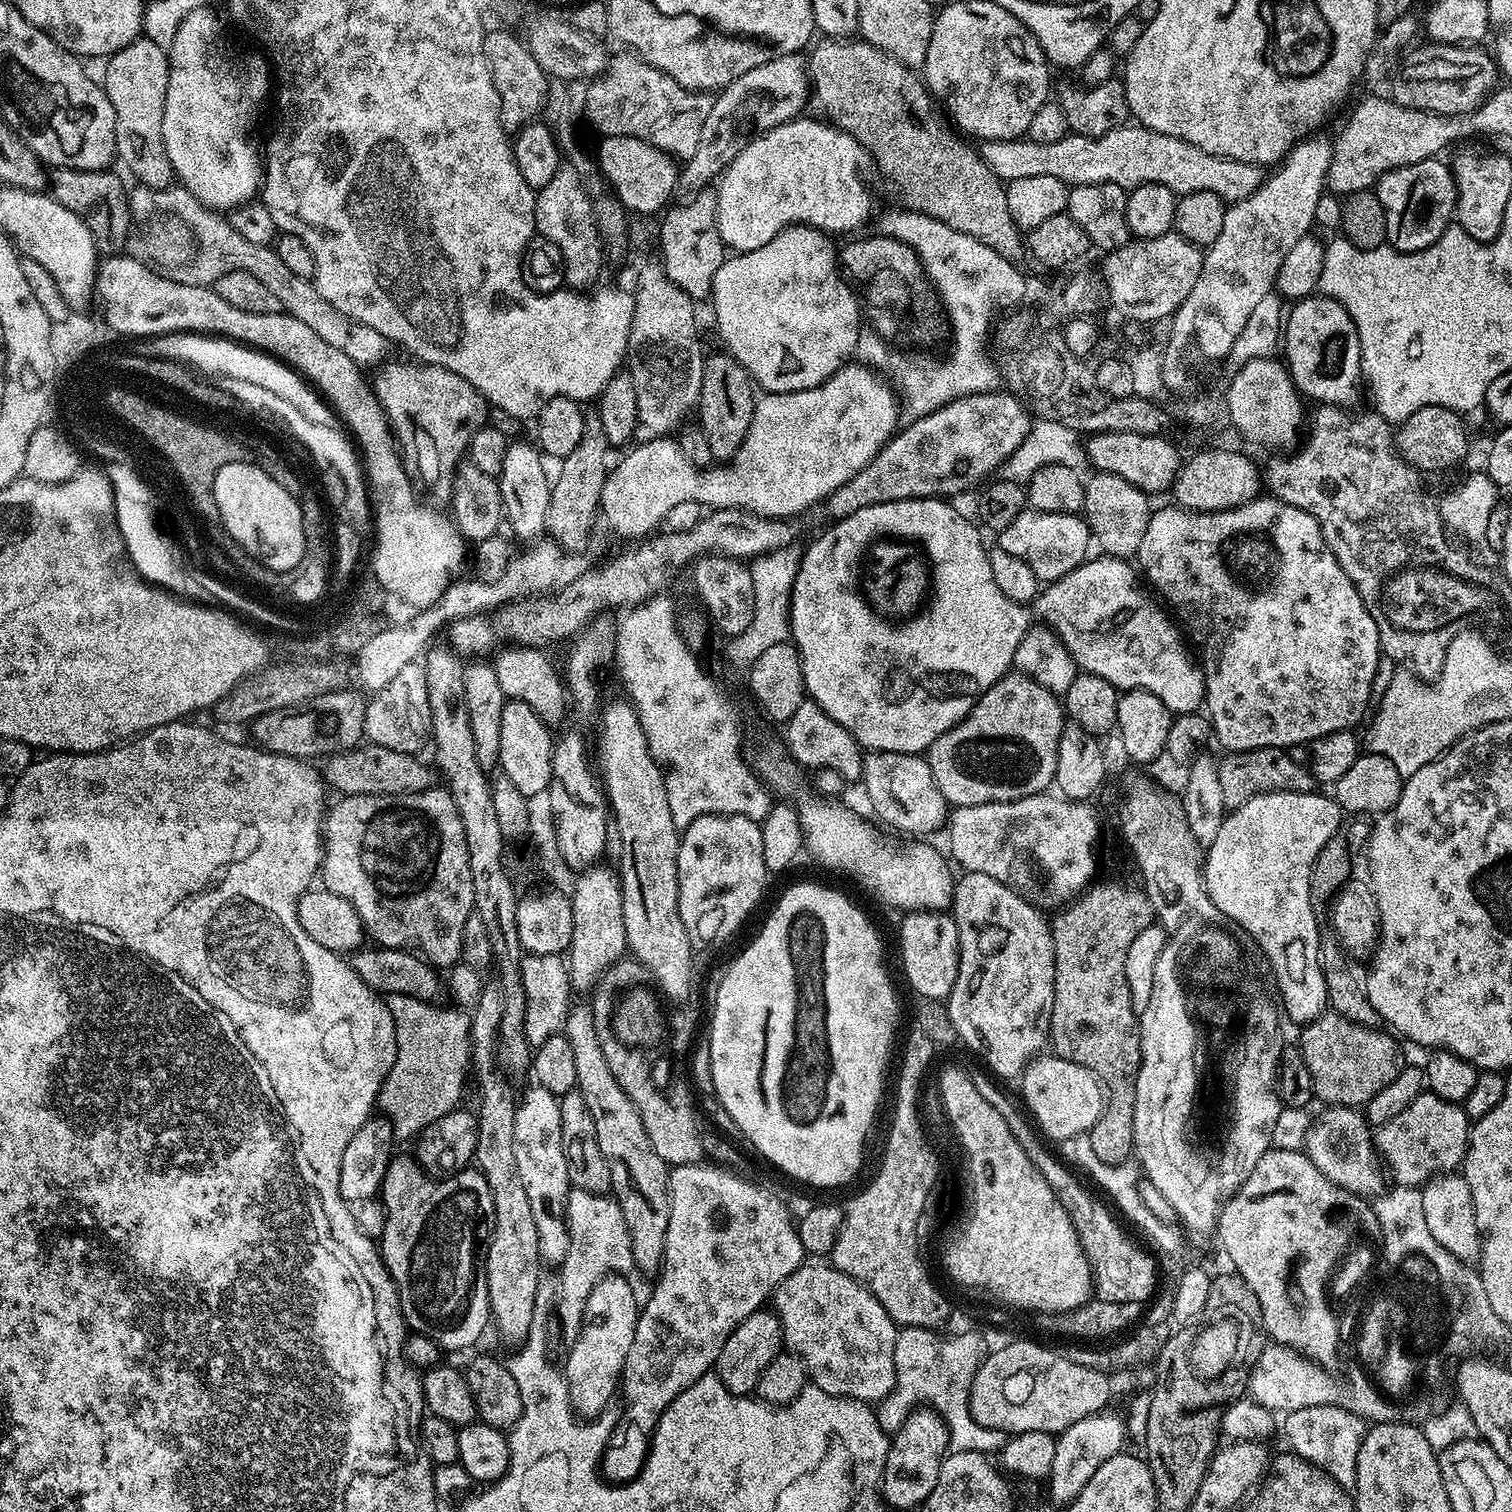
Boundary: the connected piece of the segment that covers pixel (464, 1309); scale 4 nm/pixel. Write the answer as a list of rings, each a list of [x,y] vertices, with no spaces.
[[[393,1155],[384,1175],[382,1199],[386,1210],[386,1230],[378,1241],[378,1252],[383,1256],[384,1264],[396,1283],[396,1289],[400,1295],[400,1312],[404,1316],[405,1325],[412,1332],[421,1332],[424,1336],[429,1336],[434,1343],[440,1345],[441,1349],[448,1351],[449,1348],[450,1351],[456,1352],[459,1348],[470,1347],[483,1334],[484,1327],[487,1324],[489,1327],[490,1324],[491,1300],[487,1290],[487,1252],[490,1250],[492,1231],[495,1230],[494,1198],[491,1196],[491,1188],[487,1185],[486,1178],[475,1167],[466,1167],[445,1178],[430,1178],[428,1173],[421,1168],[420,1161],[411,1155],[408,1156]]]

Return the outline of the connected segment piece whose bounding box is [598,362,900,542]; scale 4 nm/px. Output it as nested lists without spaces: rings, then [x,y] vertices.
[[[849,362],[817,388],[761,395],[756,401],[754,418],[750,418],[746,438],[732,459],[719,466],[694,467],[672,438],[648,438],[645,444],[637,443],[628,450],[633,452],[625,451],[616,469],[613,467],[607,473],[601,490],[599,519],[604,519],[610,531],[632,540],[628,542],[636,542],[653,535],[659,529],[656,527],[667,521],[670,510],[674,510],[678,502],[691,500],[708,510],[738,508],[769,518],[799,517],[807,508],[827,500],[842,482],[850,482],[850,478],[869,464],[897,431],[900,408],[896,405],[896,396],[879,379],[883,380],[873,369],[859,362]]]

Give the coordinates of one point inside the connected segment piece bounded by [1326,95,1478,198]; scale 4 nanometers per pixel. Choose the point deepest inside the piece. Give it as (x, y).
(1380, 135)

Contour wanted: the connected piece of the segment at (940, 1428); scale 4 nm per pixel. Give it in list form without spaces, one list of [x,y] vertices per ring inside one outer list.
[[[920,1406],[913,1410],[906,1418],[894,1435],[891,1437],[892,1445],[887,1445],[886,1455],[882,1460],[882,1500],[885,1505],[892,1508],[919,1509],[920,1503],[934,1490],[934,1482],[938,1482],[940,1463],[949,1451],[948,1427],[935,1408],[931,1406]]]

